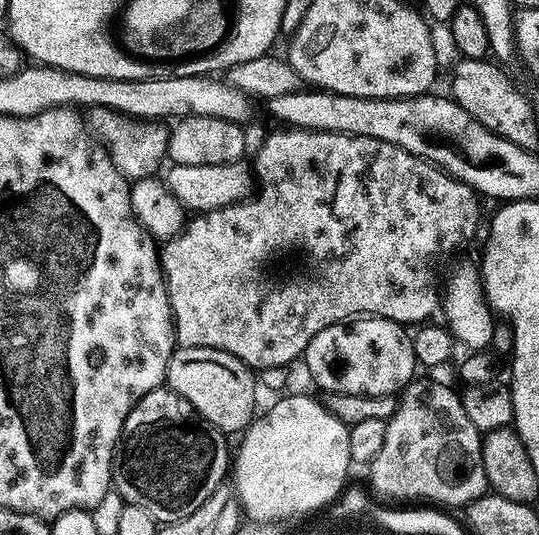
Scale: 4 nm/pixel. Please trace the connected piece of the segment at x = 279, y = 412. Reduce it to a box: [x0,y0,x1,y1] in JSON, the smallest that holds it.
[235,395,351,518]

